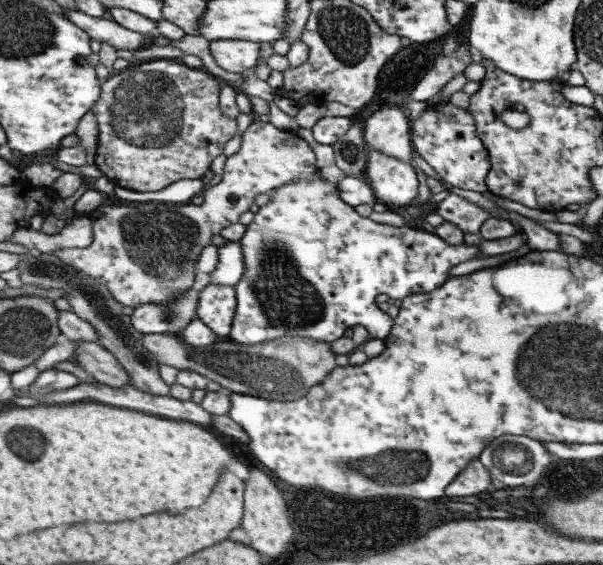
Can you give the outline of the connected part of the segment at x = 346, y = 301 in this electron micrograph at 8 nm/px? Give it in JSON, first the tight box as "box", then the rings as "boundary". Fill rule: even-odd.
{"box":[229,174,480,346],"boundary":[[[317,174],[314,178],[306,180],[294,180],[289,184],[284,184],[271,192],[272,197],[267,204],[259,207],[254,213],[251,222],[246,225],[246,229],[242,237],[238,240],[243,257],[244,271],[241,279],[237,282],[234,288],[234,295],[236,298],[235,314],[232,318],[232,323],[229,331],[229,339],[237,345],[245,346],[259,346],[261,342],[269,342],[275,338],[285,337],[301,337],[309,338],[315,342],[331,343],[337,338],[343,337],[343,332],[346,328],[355,326],[363,326],[367,330],[367,334],[371,339],[385,339],[389,335],[392,325],[392,318],[385,312],[381,312],[375,304],[375,296],[378,294],[385,294],[388,298],[402,299],[413,294],[429,293],[441,286],[445,279],[449,277],[448,270],[459,262],[465,260],[473,260],[480,252],[479,244],[467,246],[464,242],[461,244],[450,245],[444,240],[441,240],[434,233],[428,233],[425,230],[414,228],[413,226],[403,225],[401,227],[393,227],[387,224],[381,224],[371,221],[369,218],[361,217],[352,206],[345,204],[338,195],[336,183],[329,182]]]}

